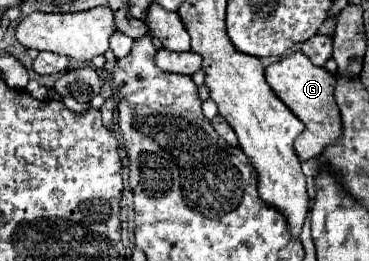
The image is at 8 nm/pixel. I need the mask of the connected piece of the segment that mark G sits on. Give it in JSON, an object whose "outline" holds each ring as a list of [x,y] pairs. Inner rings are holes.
{"outline":[[[294,52],[286,56],[280,62],[274,62],[266,68],[266,82],[274,90],[274,94],[296,114],[306,130],[296,138],[294,150],[300,160],[312,160],[322,150],[330,144],[334,144],[340,138],[340,110],[334,102],[334,88],[336,88],[336,78],[324,68],[318,68],[310,62],[310,58],[302,52]]]}

